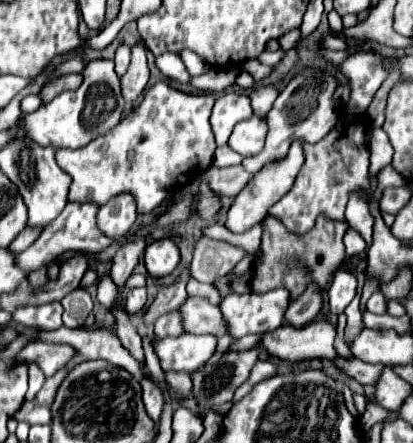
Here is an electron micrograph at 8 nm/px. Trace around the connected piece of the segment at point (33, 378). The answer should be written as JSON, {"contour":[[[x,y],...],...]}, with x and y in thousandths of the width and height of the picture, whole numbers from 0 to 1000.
{"contour":[[[82,819],[77,824],[68,824],[73,833],[73,874],[68,874],[68,883],[63,883],[63,905],[77,905],[82,901],[82,892],[87,892],[87,883],[102,874],[102,865],[107,865],[107,847],[102,847],[102,837],[92,833],[92,828],[82,828]]]}

